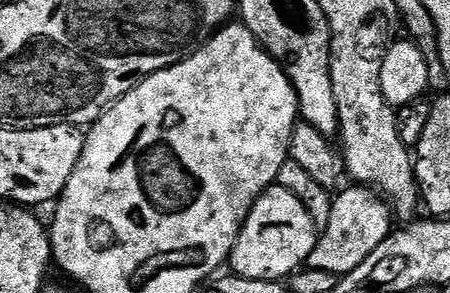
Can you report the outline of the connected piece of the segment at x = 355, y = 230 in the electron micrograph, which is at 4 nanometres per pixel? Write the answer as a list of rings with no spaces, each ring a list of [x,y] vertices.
[[[351,184],[348,187],[348,190],[340,189],[334,195],[333,212],[329,212],[329,224],[321,227],[321,237],[316,241],[311,255],[307,257],[305,266],[308,270],[324,270],[340,276],[353,272],[353,268],[357,268],[357,264],[361,264],[365,256],[369,256],[369,252],[373,252],[373,248],[377,248],[377,244],[385,241],[392,232],[393,211],[390,205],[376,191],[368,187],[358,184]]]

